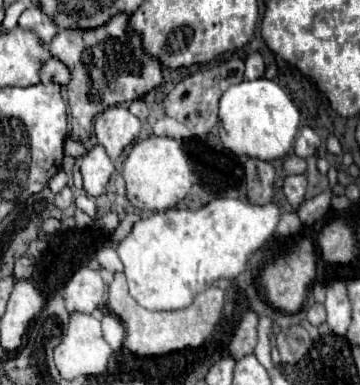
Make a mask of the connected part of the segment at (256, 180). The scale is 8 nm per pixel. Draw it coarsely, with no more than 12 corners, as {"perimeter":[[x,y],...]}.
{"perimeter":[[247,158],[247,196],[253,204],[273,200],[275,168]]}

